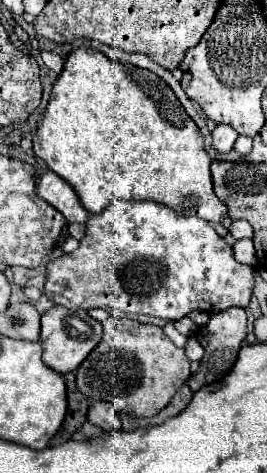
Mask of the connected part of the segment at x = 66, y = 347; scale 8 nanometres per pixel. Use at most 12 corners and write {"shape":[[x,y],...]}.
{"shape":[[87,312],[41,316],[43,362],[67,374],[101,342]]}

